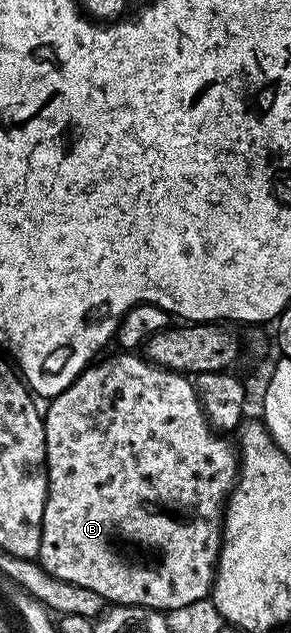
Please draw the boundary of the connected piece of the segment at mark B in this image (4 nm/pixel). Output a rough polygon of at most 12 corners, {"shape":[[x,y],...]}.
{"shape":[[137,353],[44,408],[37,559],[210,598],[239,455]]}

